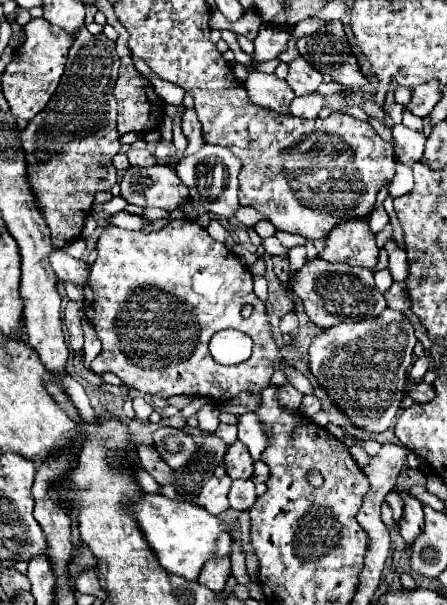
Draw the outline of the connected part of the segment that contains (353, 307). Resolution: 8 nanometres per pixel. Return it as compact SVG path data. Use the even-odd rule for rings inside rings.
M314 258L302 270L292 272L290 280L294 280L294 294L300 296L308 318L320 328L330 328L342 320L374 318L386 308L386 300L374 286L374 274L368 268L330 264L322 258Z

